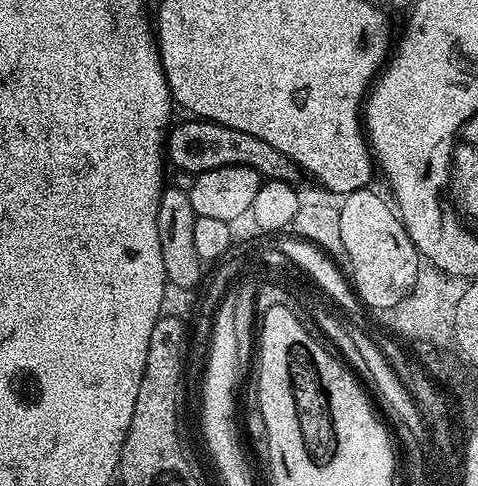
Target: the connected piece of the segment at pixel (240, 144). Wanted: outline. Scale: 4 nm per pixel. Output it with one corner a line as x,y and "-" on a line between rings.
188,119
179,125
174,124
168,130
165,151
168,160
179,169
196,175
209,169
221,169
225,165
245,165
256,171
264,180
281,179
294,184
301,175
299,167
285,153
277,153
273,145
261,141
261,137
252,137
250,133
241,133
241,129
229,129
220,123
205,119

